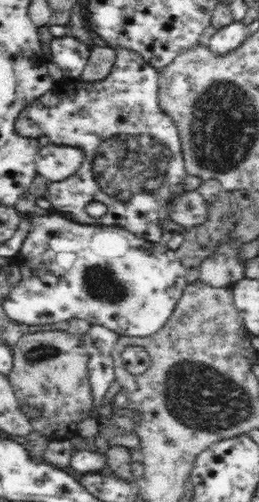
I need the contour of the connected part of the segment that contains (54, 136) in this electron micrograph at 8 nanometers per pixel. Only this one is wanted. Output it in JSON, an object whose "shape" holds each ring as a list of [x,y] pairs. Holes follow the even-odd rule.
{"shape":[[[113,46],[115,59],[112,70],[105,79],[93,83],[83,83],[75,78],[59,81],[54,90],[33,103],[17,119],[17,130],[25,136],[47,135],[51,143],[59,146],[83,146],[87,150],[87,161],[77,175],[48,187],[51,211],[73,223],[91,227],[122,227],[135,235],[152,242],[159,242],[166,233],[165,225],[171,221],[175,203],[187,193],[185,179],[189,177],[181,132],[175,118],[163,110],[159,104],[160,68],[156,68],[147,58],[133,49]],[[98,203],[106,210],[103,215],[89,214],[87,207]]]}

